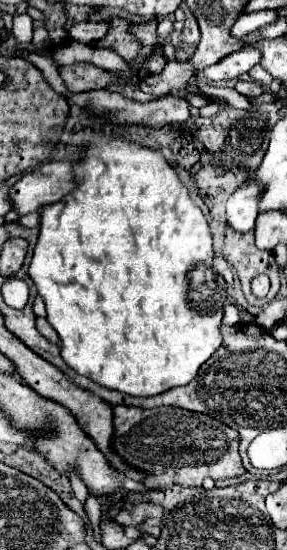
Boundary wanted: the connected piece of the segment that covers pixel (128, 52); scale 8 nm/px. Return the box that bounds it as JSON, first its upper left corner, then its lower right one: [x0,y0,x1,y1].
[92,18,140,60]

